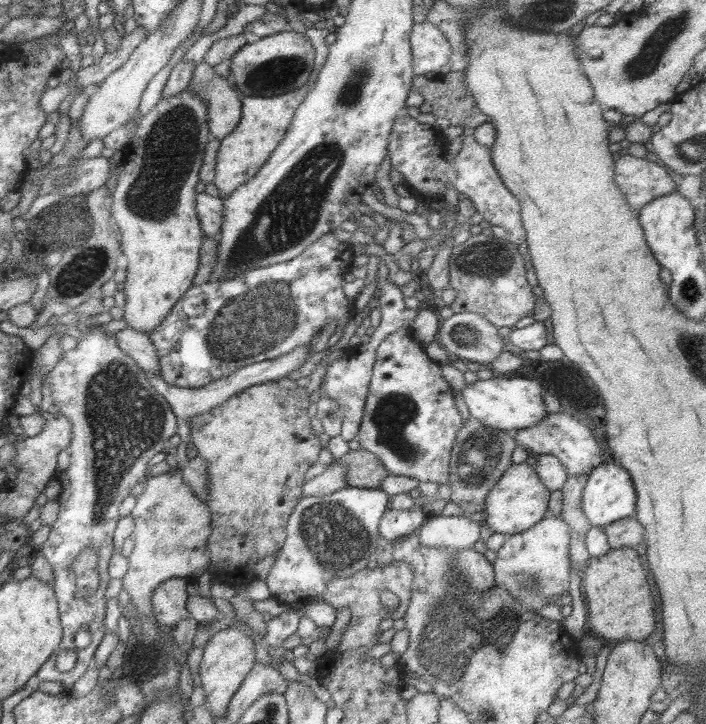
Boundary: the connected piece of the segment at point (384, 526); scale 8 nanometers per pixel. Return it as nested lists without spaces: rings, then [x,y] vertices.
[[[421,504],[410,510],[388,508],[380,521],[379,533],[385,540],[392,542],[402,541],[404,538],[413,539],[429,516]]]

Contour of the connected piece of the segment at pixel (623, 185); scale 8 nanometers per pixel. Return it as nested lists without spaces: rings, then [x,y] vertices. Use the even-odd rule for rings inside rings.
[[[629,154],[615,161],[614,180],[628,206],[636,212],[652,200],[677,191],[675,180],[662,165]]]

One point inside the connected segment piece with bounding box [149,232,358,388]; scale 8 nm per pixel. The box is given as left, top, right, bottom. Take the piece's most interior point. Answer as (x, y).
(216, 328)

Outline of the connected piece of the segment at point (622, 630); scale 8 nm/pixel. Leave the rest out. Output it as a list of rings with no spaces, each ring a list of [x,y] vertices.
[[[611,548],[608,554],[592,557],[582,576],[582,594],[587,607],[586,628],[607,643],[644,641],[656,628],[654,598],[648,574],[642,567],[636,548]]]

